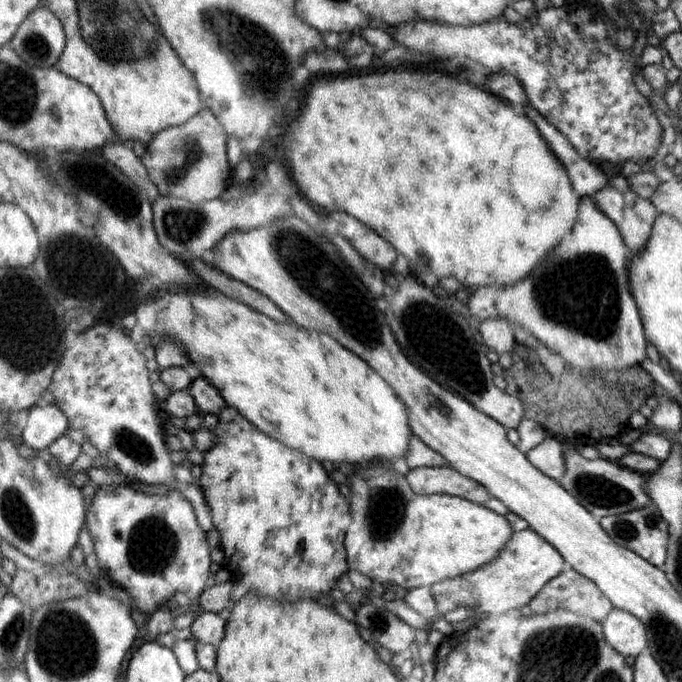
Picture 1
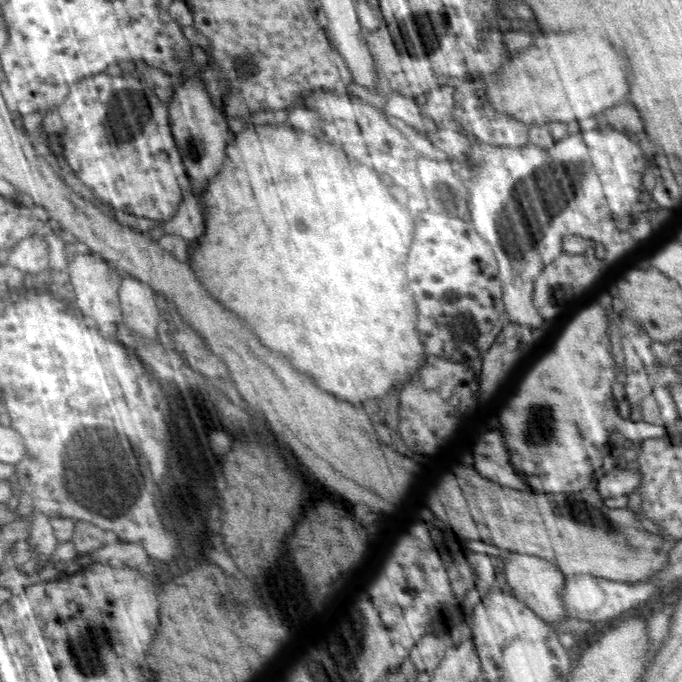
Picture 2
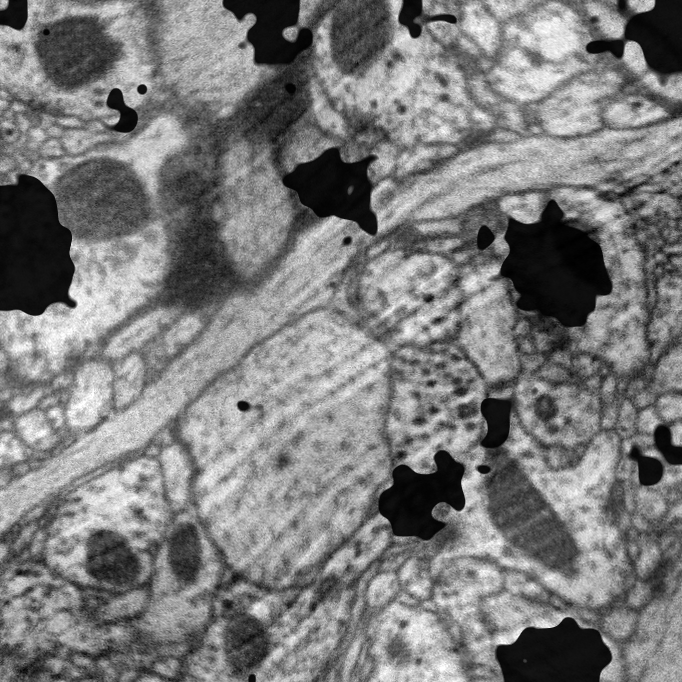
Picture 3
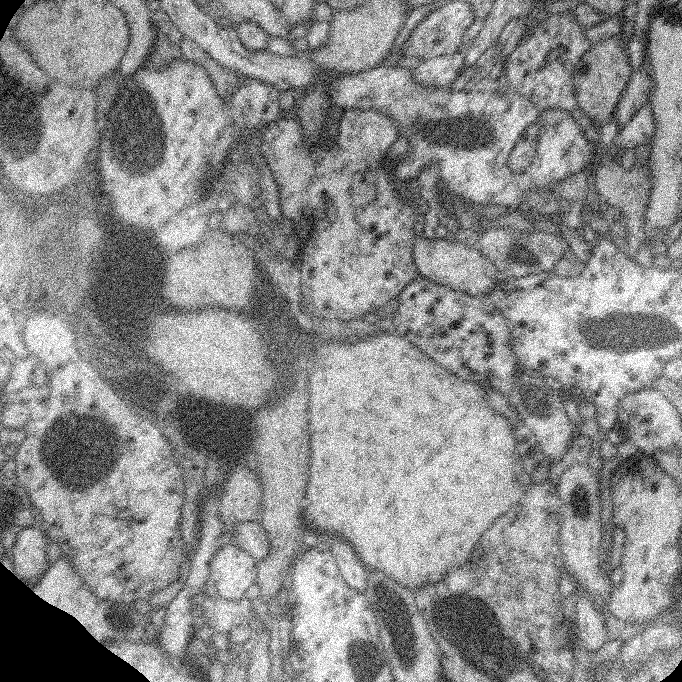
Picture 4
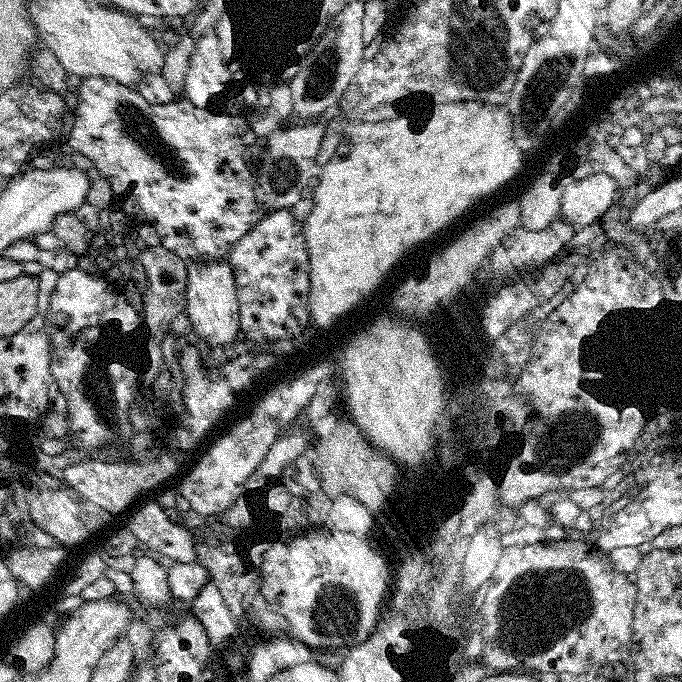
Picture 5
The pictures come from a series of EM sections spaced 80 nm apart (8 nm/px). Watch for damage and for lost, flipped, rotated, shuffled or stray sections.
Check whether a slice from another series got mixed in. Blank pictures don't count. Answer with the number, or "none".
1

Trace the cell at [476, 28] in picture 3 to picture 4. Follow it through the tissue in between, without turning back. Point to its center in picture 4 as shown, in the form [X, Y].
[256, 6]

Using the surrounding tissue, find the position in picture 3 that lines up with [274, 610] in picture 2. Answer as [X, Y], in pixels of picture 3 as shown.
[270, 74]

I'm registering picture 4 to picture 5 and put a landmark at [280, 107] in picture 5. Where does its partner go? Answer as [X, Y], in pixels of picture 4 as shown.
[599, 460]

